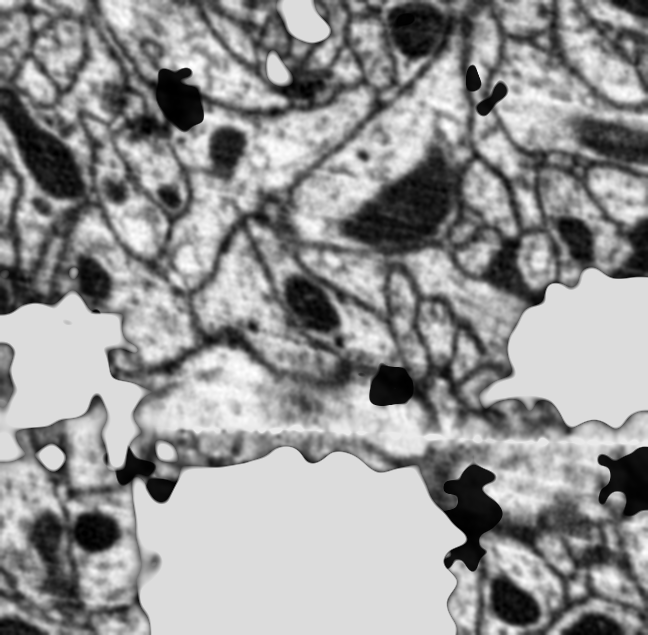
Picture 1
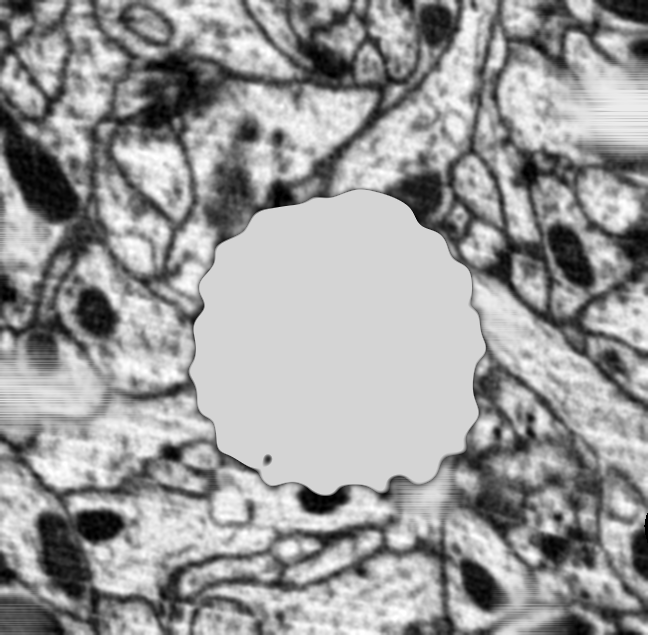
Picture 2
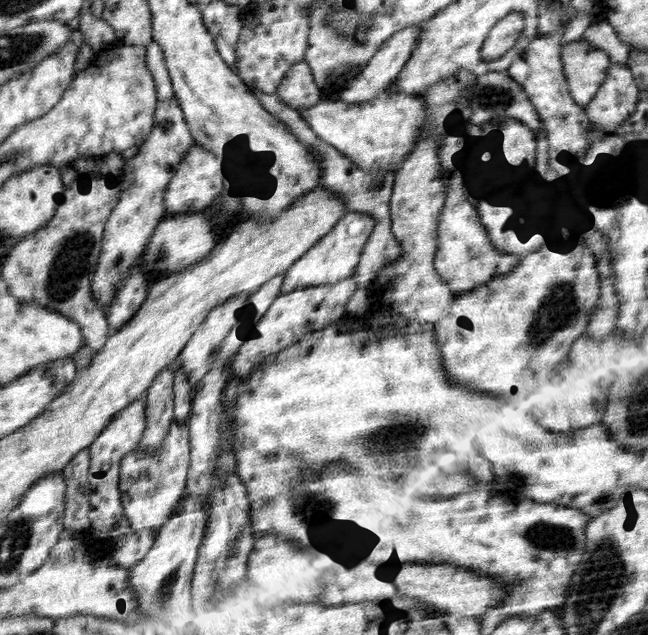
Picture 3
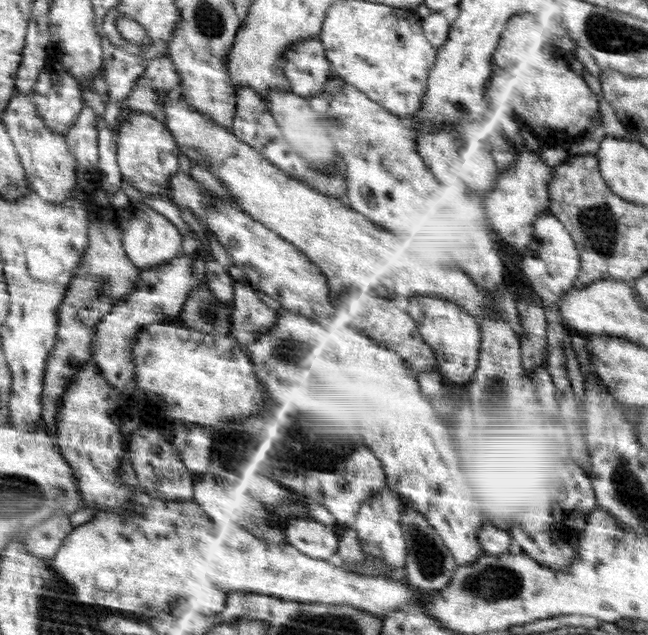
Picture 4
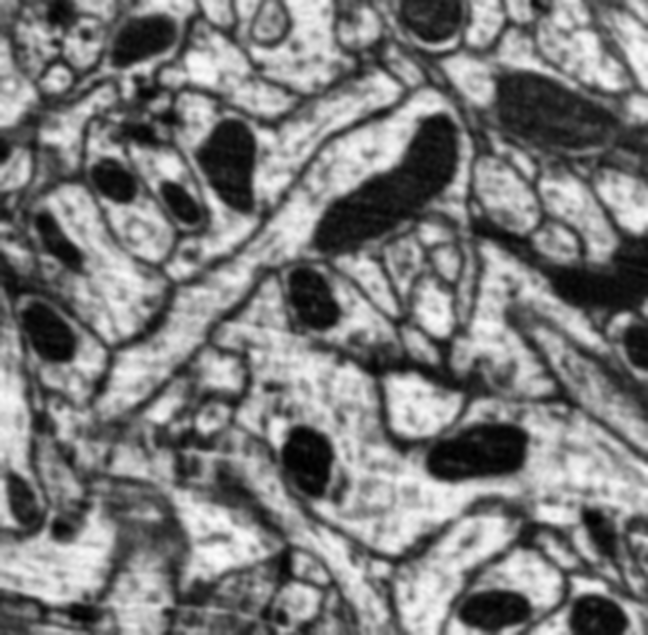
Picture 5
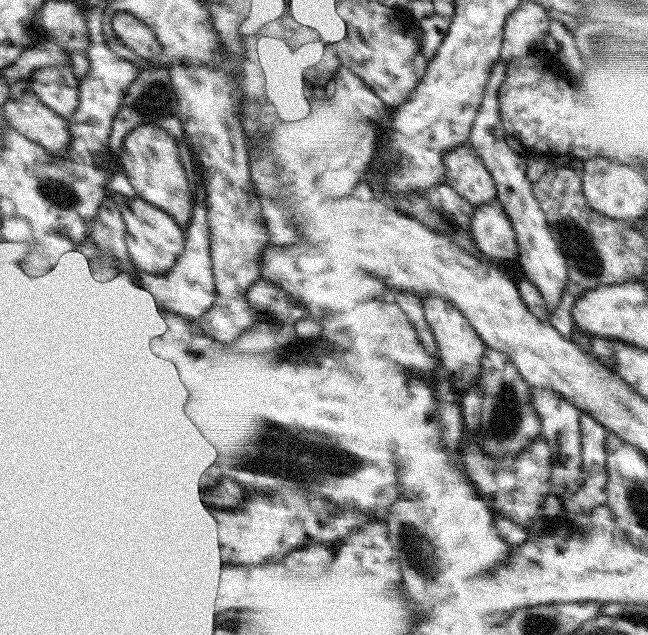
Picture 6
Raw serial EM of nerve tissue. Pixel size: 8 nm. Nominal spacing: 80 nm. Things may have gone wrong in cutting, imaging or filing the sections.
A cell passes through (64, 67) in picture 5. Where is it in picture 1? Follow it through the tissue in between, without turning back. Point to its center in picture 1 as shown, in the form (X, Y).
(31, 79)

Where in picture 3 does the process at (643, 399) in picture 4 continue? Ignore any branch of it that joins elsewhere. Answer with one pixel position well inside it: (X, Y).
(12, 406)

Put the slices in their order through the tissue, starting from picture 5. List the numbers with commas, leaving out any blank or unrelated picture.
5, 1, 2, 3, 6, 4

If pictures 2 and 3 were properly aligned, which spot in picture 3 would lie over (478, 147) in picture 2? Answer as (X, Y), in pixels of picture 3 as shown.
(185, 148)

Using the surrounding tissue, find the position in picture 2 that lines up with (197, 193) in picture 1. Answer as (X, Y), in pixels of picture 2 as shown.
(208, 198)

